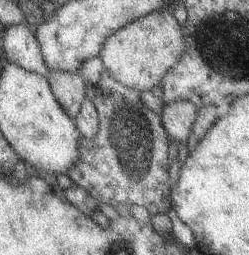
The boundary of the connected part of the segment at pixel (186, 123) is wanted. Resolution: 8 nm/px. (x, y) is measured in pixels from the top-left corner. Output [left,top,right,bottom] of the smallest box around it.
[160,99,197,143]

